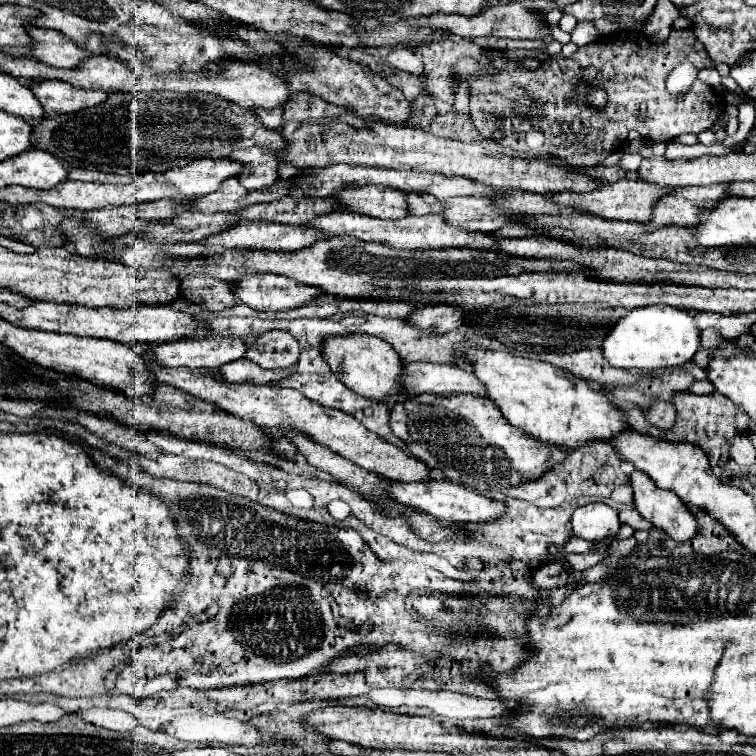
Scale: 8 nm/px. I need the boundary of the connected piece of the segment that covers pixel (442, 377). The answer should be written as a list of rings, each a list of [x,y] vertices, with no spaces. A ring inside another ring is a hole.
[[[404,363],[404,383],[408,383],[408,389],[412,393],[484,395],[482,385],[472,373],[460,367],[440,363]]]

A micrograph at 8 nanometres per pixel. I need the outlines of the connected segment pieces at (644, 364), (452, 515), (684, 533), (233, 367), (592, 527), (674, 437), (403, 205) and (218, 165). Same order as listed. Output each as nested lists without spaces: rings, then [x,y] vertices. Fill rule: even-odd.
[[[648,305],[632,309],[616,325],[612,325],[602,347],[604,347],[604,359],[612,367],[654,371],[684,365],[694,357],[698,345],[700,345],[700,331],[686,311],[670,305]]]
[[[432,479],[428,483],[392,483],[386,487],[388,495],[404,505],[412,505],[432,517],[436,517],[444,525],[468,525],[468,523],[494,523],[506,513],[506,503],[498,499],[490,499],[486,495],[480,495],[476,491],[470,491],[462,487],[460,483],[452,483],[448,479]]]
[[[638,469],[630,473],[630,487],[634,491],[634,509],[654,527],[664,529],[680,543],[696,535],[698,523],[694,515],[672,491],[656,487],[656,483]]]
[[[236,359],[232,363],[226,363],[220,367],[220,373],[224,379],[232,383],[278,383],[280,379],[286,379],[288,375],[296,373],[296,365],[286,367],[284,371],[264,371],[260,365],[252,363],[250,359]]]
[[[586,503],[578,507],[572,515],[572,531],[574,535],[594,541],[612,537],[620,531],[622,523],[618,519],[618,511],[606,503]]]
[[[674,393],[670,403],[676,407],[676,423],[672,429],[664,431],[664,437],[668,441],[682,441],[682,443],[694,443],[698,445],[706,455],[712,467],[724,465],[730,457],[730,441],[736,433],[744,433],[750,429],[750,419],[742,411],[742,407],[736,407],[732,399],[712,393],[712,395],[694,395],[694,393]]]
[[[364,185],[338,191],[334,197],[340,199],[350,211],[372,215],[378,219],[404,219],[408,215],[406,191],[384,185]]]
[[[222,157],[222,159],[194,159],[184,167],[174,167],[164,173],[164,181],[178,189],[186,199],[196,199],[218,191],[218,187],[230,179],[240,175],[240,163]]]

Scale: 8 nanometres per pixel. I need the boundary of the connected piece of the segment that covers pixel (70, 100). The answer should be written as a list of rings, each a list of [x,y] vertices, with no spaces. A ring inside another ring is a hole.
[[[42,81],[32,87],[32,93],[40,99],[44,111],[58,111],[58,113],[74,113],[80,109],[94,107],[108,99],[110,91],[104,89],[82,89],[72,87],[64,81]]]

